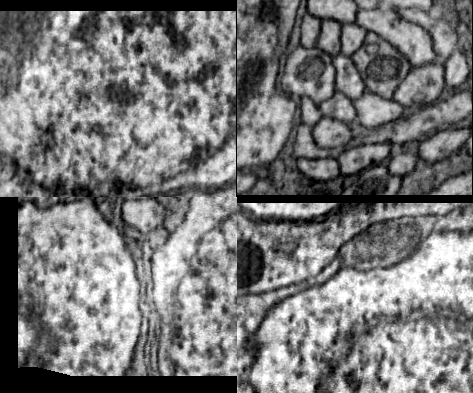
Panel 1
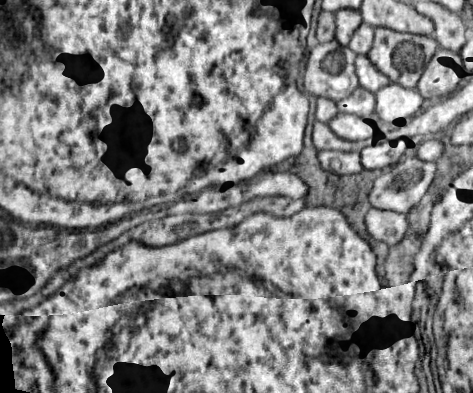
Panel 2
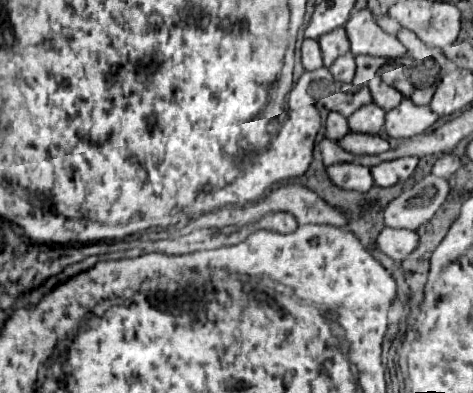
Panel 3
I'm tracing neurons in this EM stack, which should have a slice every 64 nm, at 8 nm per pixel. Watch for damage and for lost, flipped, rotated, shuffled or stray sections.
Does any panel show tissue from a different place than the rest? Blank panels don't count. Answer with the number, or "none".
none

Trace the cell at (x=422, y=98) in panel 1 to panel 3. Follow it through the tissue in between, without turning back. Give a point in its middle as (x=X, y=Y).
(x=457, y=89)

